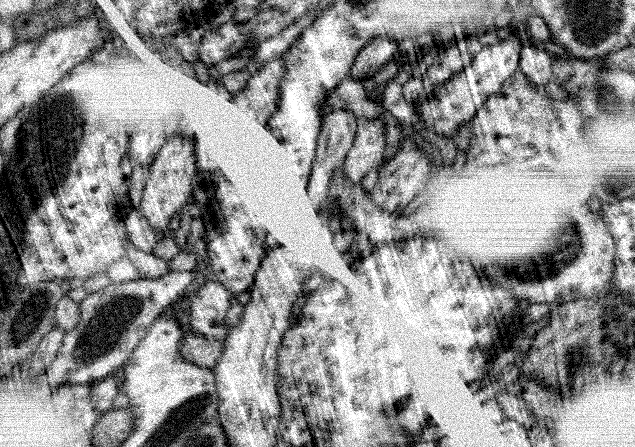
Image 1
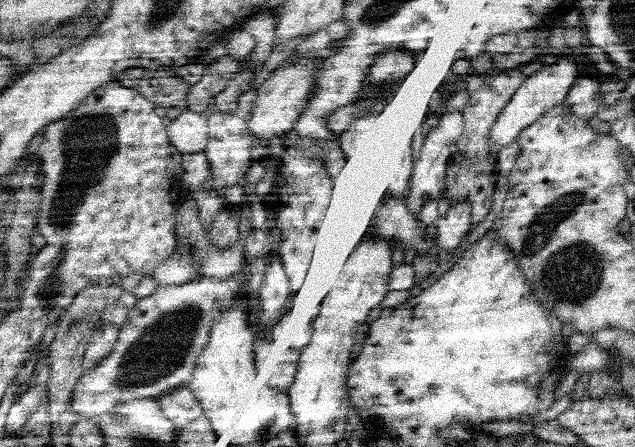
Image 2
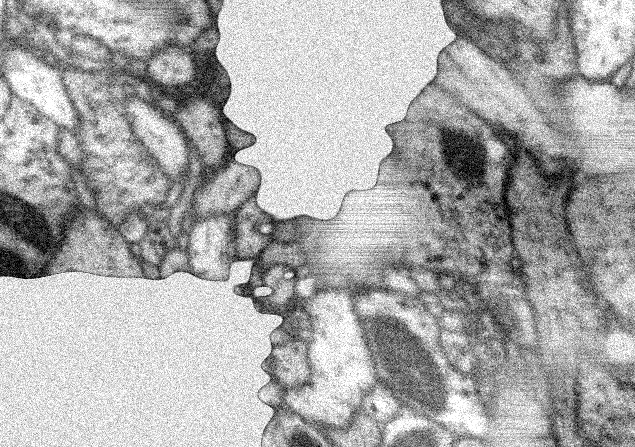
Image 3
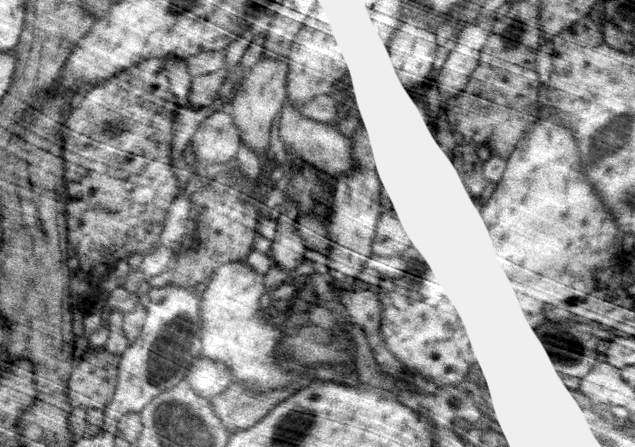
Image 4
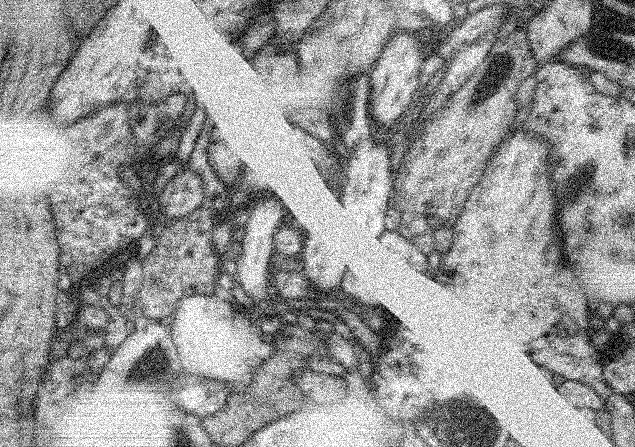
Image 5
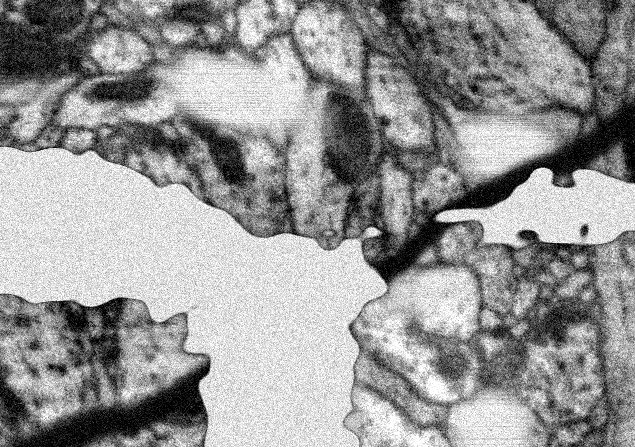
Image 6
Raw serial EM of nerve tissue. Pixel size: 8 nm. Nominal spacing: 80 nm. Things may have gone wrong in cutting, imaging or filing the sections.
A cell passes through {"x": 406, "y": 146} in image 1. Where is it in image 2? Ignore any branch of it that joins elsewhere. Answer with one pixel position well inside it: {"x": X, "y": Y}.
{"x": 453, "y": 229}

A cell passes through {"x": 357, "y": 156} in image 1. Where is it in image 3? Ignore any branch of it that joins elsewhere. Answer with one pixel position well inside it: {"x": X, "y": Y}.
{"x": 154, "y": 127}

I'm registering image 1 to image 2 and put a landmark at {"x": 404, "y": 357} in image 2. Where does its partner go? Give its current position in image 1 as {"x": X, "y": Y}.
{"x": 338, "y": 343}

